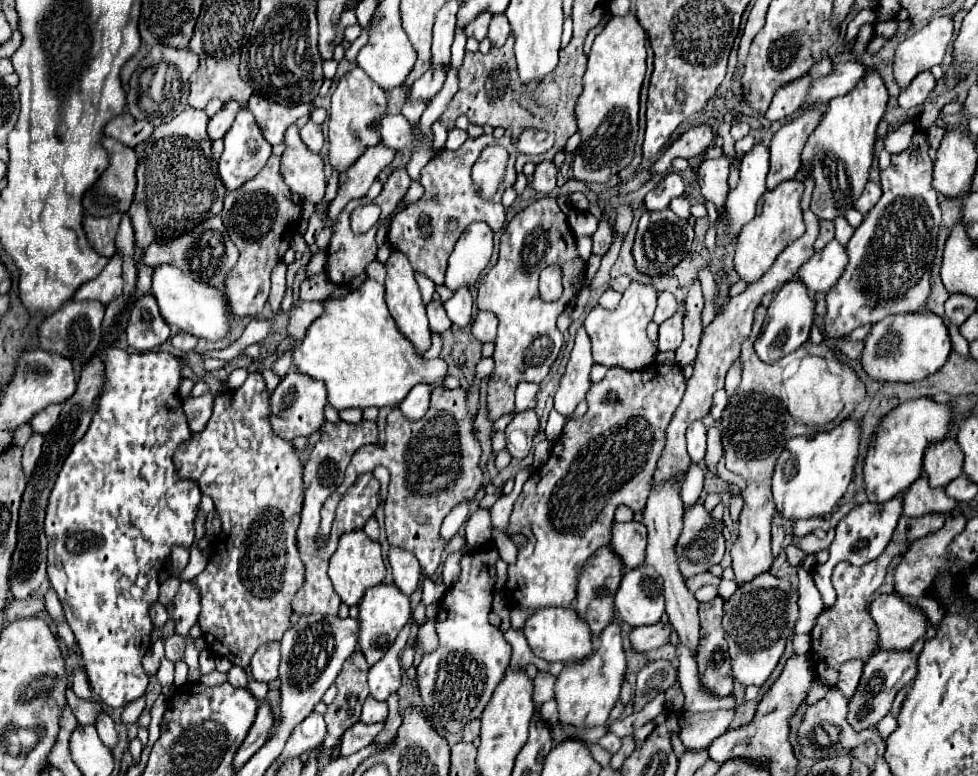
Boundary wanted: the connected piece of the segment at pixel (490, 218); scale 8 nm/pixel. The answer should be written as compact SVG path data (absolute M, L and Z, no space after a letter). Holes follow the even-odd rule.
M480 135L476 139L468 137L466 143L456 149L456 151L448 151L442 149L436 153L436 157L422 169L422 187L424 187L424 195L422 199L418 199L416 203L408 205L404 211L396 213L392 219L392 227L390 227L390 241L392 245L402 251L404 255L408 255L414 271L424 273L426 277L430 277L436 285L444 285L444 273L446 273L446 259L453 251L454 245L462 234L462 229L468 223L474 221L484 221L492 227L492 231L500 231L506 219L504 207L502 207L502 193L506 187L510 187L516 177L514 177L514 161L516 159L508 159L508 167L504 173L504 179L498 187L498 193L486 201L480 197L476 183L470 177L472 165L476 163L478 155L482 153L482 149L486 145L498 143L498 139L494 139L494 135ZM450 219L456 219L458 226L450 235L447 232L447 225Z

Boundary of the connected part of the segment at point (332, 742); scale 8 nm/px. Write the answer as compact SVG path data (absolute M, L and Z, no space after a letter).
M356 647L354 655L350 655L350 659L344 663L336 679L338 695L324 713L326 719L326 739L322 743L324 749L336 749L344 731L360 721L362 705L364 699L368 697L368 683L366 683L368 669L370 667L362 651Z

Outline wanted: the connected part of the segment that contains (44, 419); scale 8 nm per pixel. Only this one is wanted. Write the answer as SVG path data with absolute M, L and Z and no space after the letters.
M48 405L46 409L42 409L42 411L30 421L32 429L38 431L38 433L48 433L48 431L54 427L54 423L58 421L60 411L62 411L62 405Z

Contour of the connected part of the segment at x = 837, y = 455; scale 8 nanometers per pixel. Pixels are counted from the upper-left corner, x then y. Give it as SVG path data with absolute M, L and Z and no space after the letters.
M846 419L832 431L790 439L772 479L772 499L776 511L788 521L828 515L852 483L852 471L858 457L858 437L860 423Z

